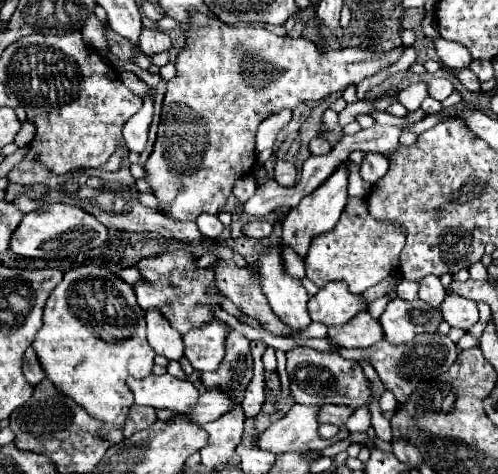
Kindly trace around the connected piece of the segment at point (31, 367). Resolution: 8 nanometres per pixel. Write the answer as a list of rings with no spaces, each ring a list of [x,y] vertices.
[[[29,346],[25,350],[25,358],[23,358],[23,376],[29,384],[39,384],[43,378],[45,378],[45,372],[41,370],[41,364],[37,362],[37,356],[35,356],[35,350]]]

